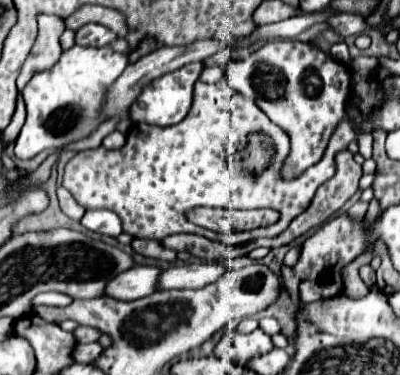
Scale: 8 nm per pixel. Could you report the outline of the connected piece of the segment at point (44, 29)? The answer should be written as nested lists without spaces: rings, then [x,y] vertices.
[[[37,16],[38,37],[25,60],[16,85],[21,92],[29,80],[38,72],[49,70],[61,56],[59,36],[63,34],[63,20],[57,16]]]

